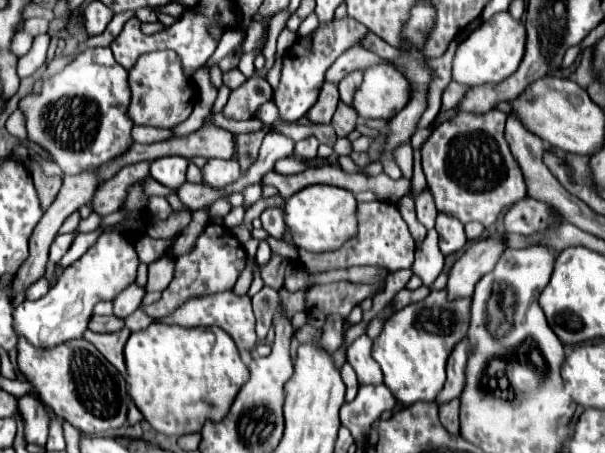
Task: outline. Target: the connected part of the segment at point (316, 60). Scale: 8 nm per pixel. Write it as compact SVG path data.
M349 16L333 18L331 22L325 22L323 26L319 26L315 32L311 32L307 36L299 36L295 40L295 44L283 56L281 82L273 94L273 100L275 100L279 114L281 114L281 120L295 122L295 120L303 118L311 110L311 106L317 102L317 96L319 96L321 86L325 82L325 72L329 70L329 66L347 48L359 46L365 36L367 36L367 28Z

